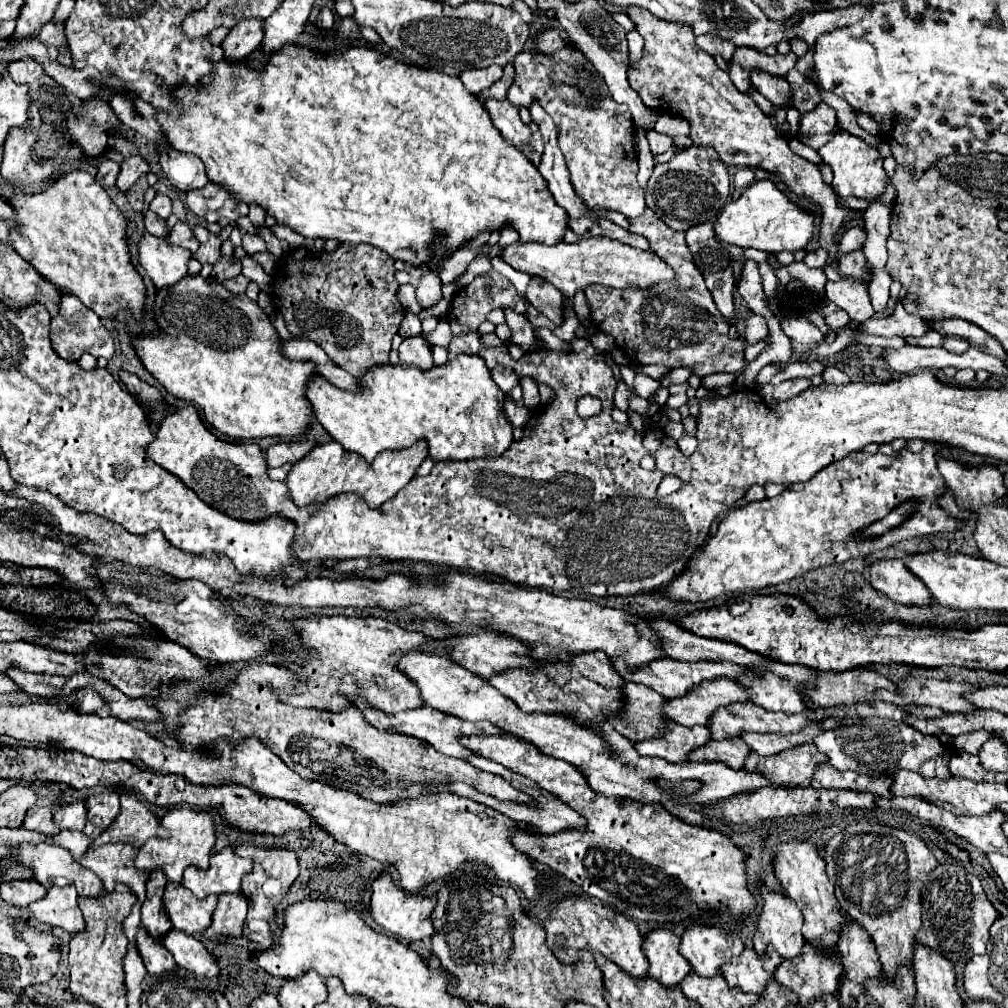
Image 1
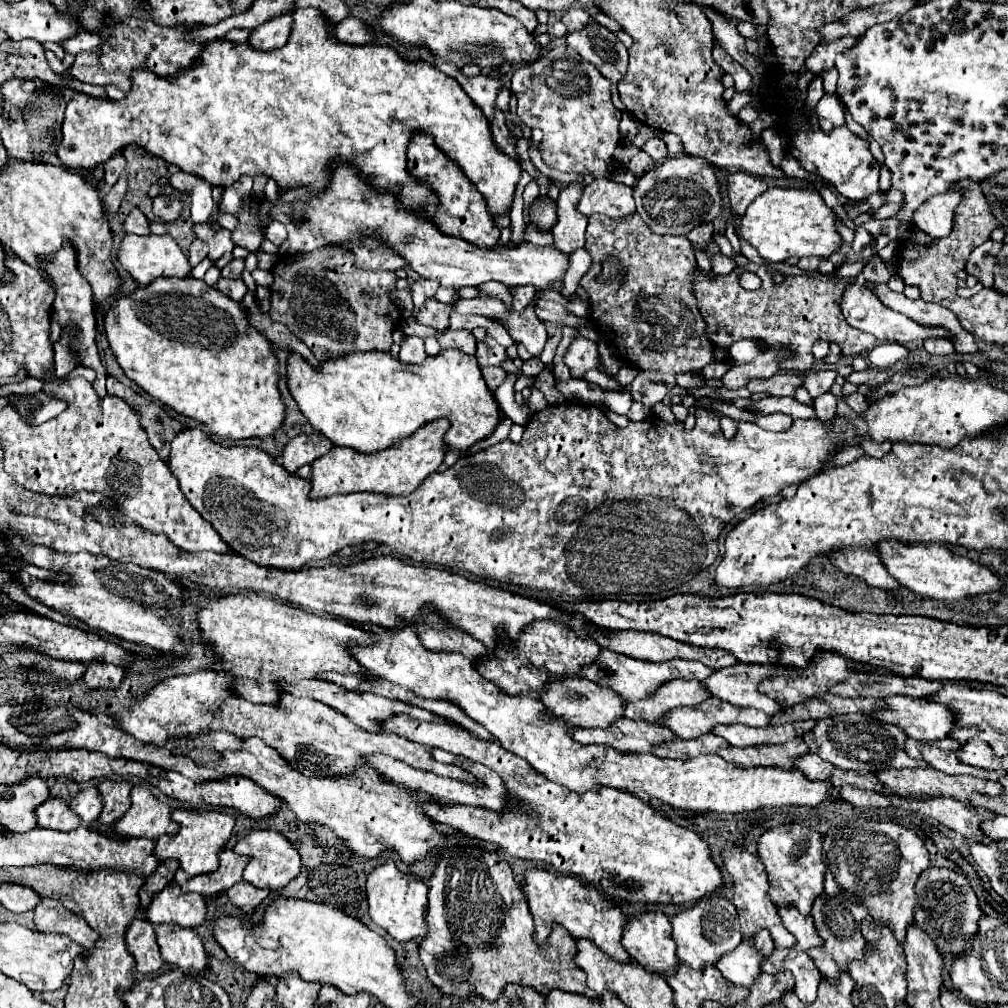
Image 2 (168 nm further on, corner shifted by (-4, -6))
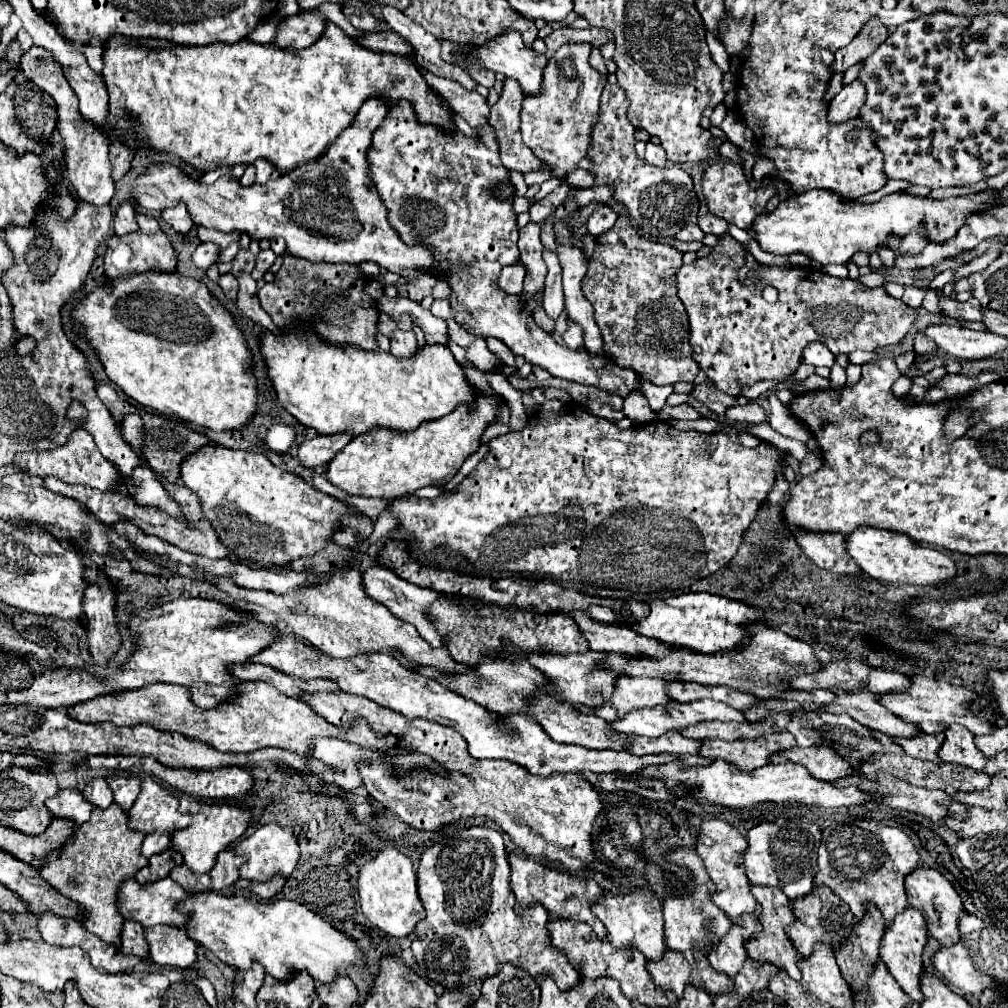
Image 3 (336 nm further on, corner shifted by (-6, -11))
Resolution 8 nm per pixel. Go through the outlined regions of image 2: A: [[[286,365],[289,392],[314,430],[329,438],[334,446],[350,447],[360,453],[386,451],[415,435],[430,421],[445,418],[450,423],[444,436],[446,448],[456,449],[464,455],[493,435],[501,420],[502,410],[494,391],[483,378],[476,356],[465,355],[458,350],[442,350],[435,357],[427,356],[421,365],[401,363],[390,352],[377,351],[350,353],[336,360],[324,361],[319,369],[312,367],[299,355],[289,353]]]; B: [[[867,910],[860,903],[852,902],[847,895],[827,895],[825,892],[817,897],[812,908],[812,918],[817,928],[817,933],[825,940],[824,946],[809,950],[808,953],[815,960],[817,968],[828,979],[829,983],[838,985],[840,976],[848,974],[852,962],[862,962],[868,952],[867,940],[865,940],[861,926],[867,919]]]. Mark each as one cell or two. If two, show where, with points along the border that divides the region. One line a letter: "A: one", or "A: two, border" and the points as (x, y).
A: one
B: one

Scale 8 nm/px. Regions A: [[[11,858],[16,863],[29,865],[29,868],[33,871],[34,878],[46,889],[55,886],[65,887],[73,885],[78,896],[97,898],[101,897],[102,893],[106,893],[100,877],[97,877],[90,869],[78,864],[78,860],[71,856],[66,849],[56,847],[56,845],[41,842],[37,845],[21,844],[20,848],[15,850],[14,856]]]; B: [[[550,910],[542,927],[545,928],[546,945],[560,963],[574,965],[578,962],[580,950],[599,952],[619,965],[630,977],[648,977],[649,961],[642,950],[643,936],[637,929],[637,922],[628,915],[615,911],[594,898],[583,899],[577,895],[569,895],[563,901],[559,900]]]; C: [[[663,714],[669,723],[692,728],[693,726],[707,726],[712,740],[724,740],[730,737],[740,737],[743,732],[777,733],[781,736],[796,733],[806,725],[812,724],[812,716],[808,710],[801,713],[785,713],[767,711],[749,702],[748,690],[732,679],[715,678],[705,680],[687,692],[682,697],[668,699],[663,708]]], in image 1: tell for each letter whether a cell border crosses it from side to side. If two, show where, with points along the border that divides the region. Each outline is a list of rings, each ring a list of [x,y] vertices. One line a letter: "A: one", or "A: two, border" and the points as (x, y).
A: one
B: one
C: two, border (748, 702), (729, 703), (719, 707), (712, 714), (706, 725)

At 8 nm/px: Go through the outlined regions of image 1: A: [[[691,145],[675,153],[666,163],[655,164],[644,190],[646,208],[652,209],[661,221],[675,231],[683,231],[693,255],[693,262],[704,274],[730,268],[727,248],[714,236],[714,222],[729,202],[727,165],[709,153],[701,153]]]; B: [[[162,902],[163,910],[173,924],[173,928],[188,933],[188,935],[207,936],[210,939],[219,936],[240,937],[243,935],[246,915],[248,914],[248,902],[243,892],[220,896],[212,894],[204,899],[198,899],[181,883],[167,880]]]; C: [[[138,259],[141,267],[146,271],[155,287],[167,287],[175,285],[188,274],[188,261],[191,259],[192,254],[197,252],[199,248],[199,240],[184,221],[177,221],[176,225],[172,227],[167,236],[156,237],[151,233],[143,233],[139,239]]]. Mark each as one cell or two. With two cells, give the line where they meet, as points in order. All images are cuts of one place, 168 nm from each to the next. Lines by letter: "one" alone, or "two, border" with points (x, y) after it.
A: two, border (713, 222), (707, 220), (694, 224), (685, 232)
B: two, border (218, 896), (212, 912), (211, 922), (203, 932), (203, 935)
C: two, border (166, 236), (170, 243), (185, 248), (191, 254)

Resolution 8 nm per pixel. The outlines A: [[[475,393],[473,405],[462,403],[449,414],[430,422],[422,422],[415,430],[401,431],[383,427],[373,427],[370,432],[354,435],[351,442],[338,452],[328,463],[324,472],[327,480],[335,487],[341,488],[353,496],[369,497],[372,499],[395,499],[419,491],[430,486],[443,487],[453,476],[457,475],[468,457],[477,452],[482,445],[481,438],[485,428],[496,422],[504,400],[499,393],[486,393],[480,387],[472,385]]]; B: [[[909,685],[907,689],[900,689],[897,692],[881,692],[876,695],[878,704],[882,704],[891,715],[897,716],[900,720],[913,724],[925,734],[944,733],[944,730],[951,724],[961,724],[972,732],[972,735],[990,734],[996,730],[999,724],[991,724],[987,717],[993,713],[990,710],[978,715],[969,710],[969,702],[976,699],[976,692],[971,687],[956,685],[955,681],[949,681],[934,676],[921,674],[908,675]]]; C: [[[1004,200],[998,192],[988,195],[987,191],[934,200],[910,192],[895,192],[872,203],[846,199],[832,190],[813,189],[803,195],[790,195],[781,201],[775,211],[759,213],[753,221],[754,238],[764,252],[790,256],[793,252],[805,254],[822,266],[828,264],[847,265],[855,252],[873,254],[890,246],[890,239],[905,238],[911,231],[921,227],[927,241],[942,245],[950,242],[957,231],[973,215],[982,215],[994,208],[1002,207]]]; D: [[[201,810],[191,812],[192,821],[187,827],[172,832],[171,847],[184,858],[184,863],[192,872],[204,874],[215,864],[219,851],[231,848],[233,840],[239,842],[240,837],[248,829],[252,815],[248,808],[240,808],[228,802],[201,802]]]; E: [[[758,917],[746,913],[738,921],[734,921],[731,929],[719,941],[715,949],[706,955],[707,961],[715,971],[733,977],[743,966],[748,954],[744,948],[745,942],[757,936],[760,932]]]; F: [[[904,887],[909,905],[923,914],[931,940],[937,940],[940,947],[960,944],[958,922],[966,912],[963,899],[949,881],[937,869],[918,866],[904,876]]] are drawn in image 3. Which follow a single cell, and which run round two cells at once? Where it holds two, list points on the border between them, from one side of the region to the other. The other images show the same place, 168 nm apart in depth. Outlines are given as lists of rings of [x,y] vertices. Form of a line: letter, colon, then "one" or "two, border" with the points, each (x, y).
A: one
B: one
C: one
D: one
E: one
F: one

